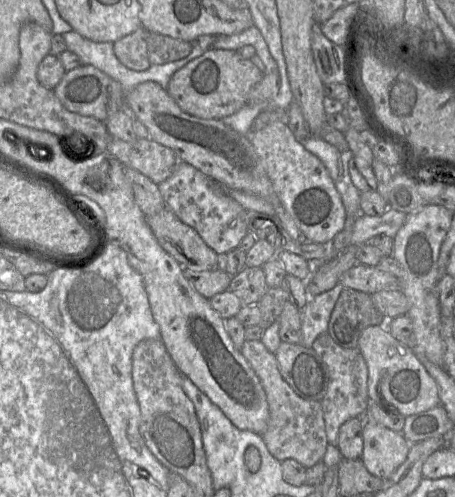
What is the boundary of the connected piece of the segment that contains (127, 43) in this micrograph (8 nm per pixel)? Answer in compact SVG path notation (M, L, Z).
M141 26L113 43L114 54L125 67L134 71L145 71L150 67L147 52L149 33Z

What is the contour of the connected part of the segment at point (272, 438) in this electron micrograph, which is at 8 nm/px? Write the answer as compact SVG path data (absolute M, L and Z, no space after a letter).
M246 340L240 348L240 353L259 378L266 394L269 421L261 436L268 451L280 462L293 459L307 469L323 461L328 440L321 401L299 397L282 378L275 355L260 340Z

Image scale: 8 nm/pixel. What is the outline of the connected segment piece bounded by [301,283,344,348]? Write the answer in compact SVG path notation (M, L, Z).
M338 283L332 289L310 297L301 309L301 344L306 348L312 348L315 339L327 332L331 312L343 288Z

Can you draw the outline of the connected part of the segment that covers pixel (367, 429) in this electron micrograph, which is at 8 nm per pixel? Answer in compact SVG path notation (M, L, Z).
M365 419L362 461L367 470L388 481L407 459L411 443L401 432L393 431L373 419Z

